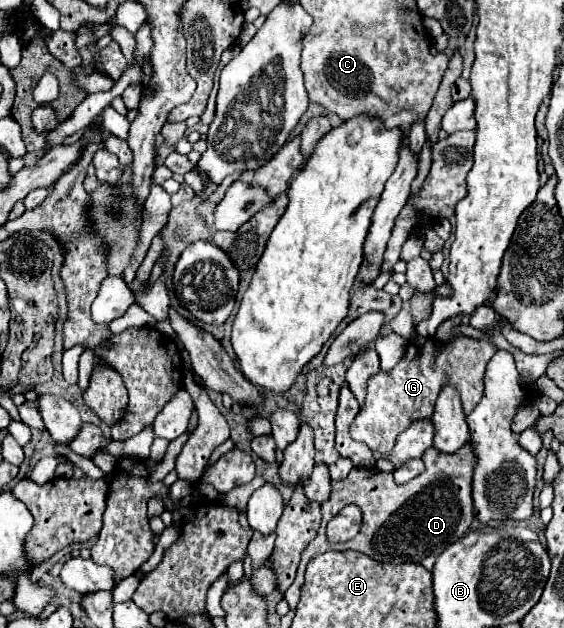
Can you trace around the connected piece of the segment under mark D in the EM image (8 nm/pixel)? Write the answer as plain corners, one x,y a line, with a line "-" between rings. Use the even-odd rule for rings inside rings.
465,443
457,453
445,455
435,447
423,453
425,471
411,479
405,485
397,485
392,473
379,473
375,469
351,469
347,479
331,483
331,497
321,505
323,521
317,537
307,545
301,555
297,577
291,587
285,591
285,599
291,609
297,607
305,567
311,557
317,557
327,551
361,551
381,563
421,563
425,557
437,557
447,545
457,541
469,531
469,525
475,519
473,497
471,497
471,477
475,469
473,445
-
355,503
363,513
363,525
355,539
347,543
329,543
325,527
333,515
337,515
345,505

